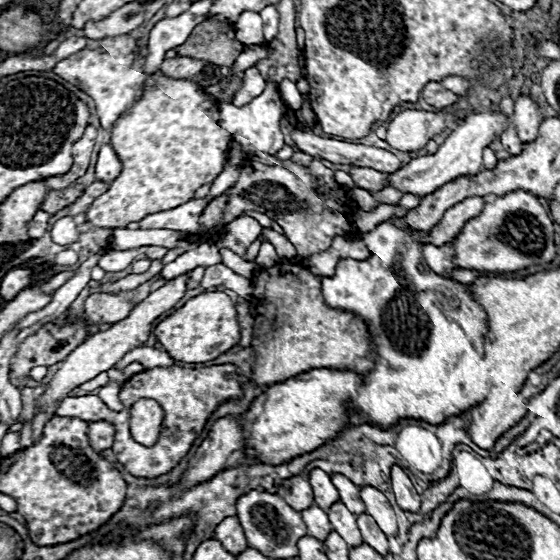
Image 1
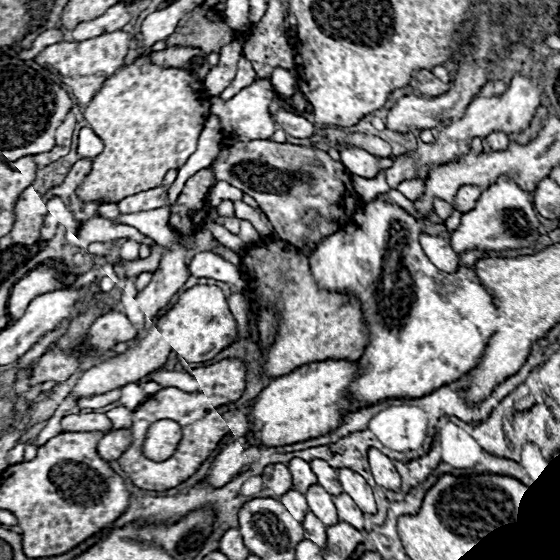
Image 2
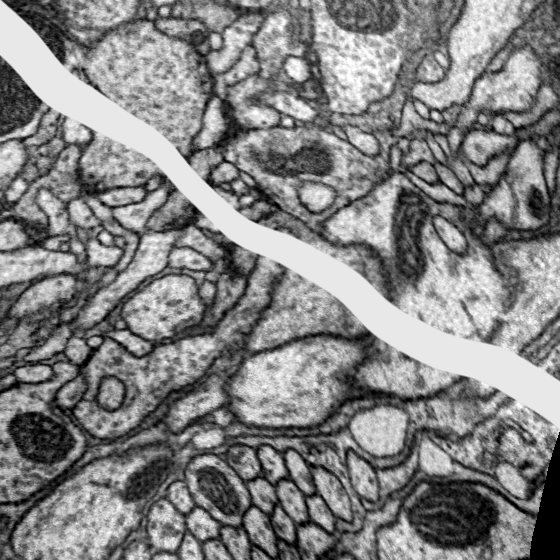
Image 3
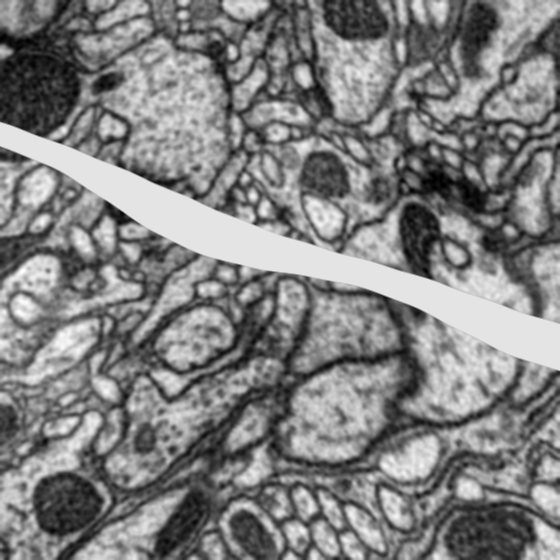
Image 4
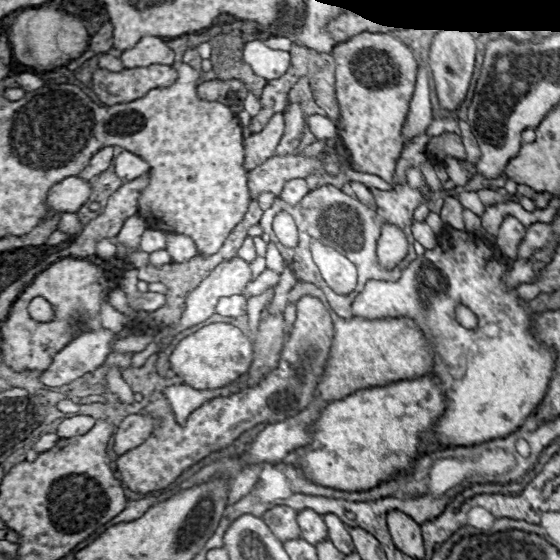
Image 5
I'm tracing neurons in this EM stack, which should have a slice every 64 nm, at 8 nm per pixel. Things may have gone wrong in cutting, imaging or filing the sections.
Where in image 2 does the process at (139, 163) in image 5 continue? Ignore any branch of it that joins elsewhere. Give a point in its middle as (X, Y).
(90, 147)

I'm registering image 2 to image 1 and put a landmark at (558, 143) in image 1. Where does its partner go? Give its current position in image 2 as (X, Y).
(548, 139)

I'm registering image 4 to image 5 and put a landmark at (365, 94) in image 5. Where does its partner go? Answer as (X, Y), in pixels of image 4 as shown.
(343, 40)

